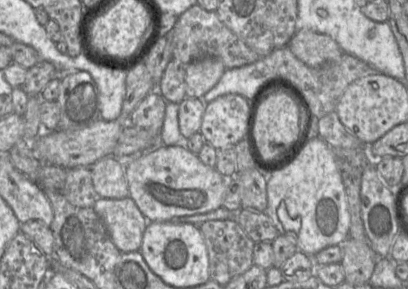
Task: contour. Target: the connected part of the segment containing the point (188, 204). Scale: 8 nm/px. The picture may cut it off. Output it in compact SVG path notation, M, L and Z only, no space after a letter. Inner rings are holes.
M182 146L152 147L135 157L116 157L125 165L130 196L148 222L165 222L175 217L208 213L222 207L228 176L205 165L198 154Z

